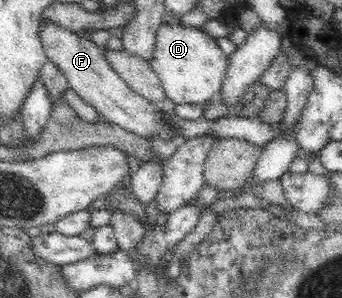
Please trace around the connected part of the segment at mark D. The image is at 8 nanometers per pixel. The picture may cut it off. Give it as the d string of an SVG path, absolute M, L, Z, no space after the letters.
M179 24L158 27L155 49L148 61L151 70L161 81L165 97L176 105L205 105L216 92L221 92L228 66L228 56L222 53L217 39L201 28L184 28Z

